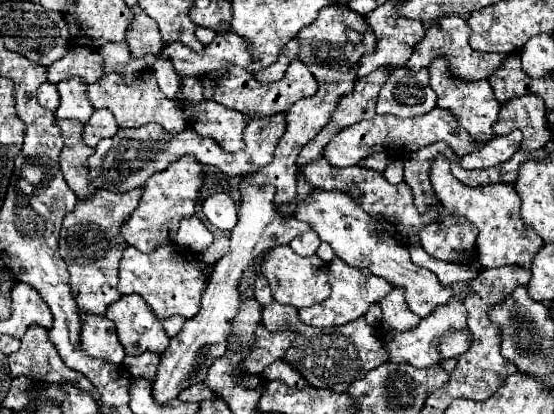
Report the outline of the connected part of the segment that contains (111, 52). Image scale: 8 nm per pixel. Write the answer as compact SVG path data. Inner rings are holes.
M105 43L99 49L103 57L103 73L137 73L143 69L151 69L155 55L145 55L141 59L133 59L129 55L129 47L125 43Z

